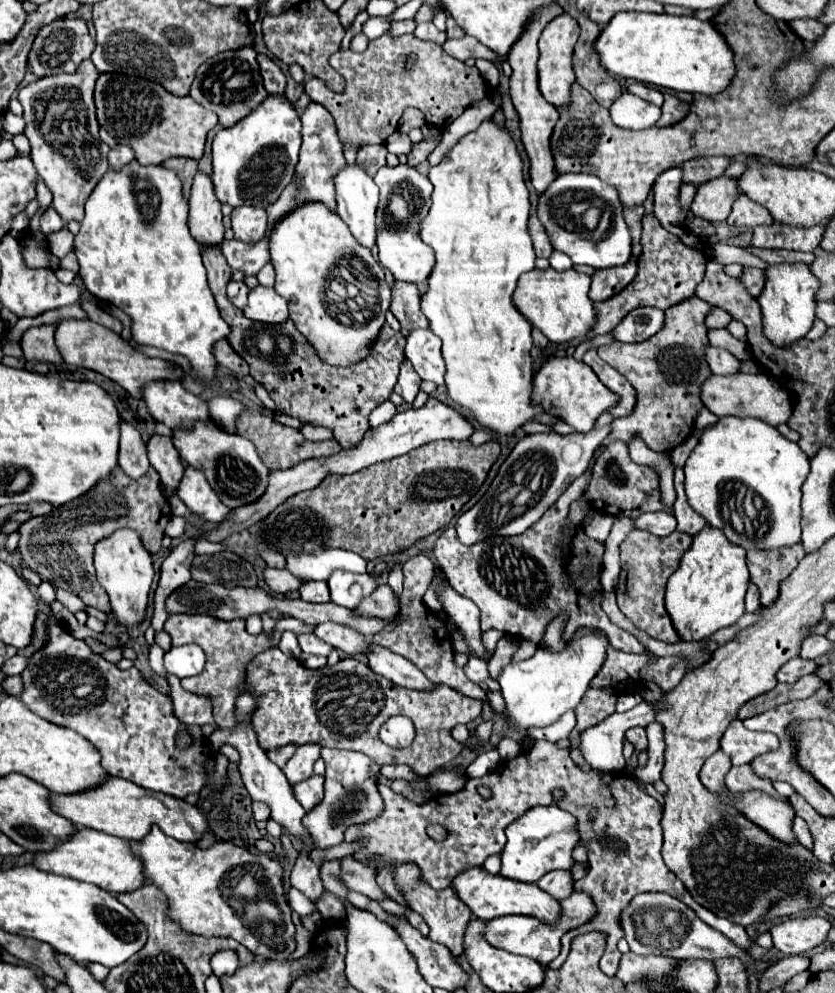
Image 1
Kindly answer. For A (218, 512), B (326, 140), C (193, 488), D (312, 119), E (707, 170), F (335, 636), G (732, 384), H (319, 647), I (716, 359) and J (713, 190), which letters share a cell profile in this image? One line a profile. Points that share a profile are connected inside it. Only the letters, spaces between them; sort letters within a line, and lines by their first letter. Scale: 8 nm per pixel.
A C
B D
E
F
G
H
I
J

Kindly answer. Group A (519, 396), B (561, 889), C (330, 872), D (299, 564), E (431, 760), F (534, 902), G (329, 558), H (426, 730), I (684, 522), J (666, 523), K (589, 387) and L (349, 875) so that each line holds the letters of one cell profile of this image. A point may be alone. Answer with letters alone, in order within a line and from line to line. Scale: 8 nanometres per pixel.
A
B
C
D G
E H
F
I
J
K
L

